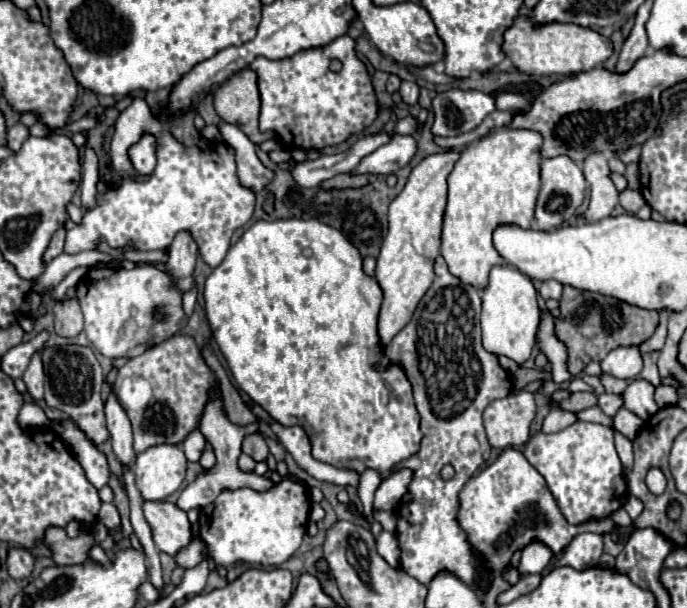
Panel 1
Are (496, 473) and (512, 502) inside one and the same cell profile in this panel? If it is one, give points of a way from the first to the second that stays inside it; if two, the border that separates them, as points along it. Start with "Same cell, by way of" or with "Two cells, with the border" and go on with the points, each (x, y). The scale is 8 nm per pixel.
Same cell, by way of (500, 489)

